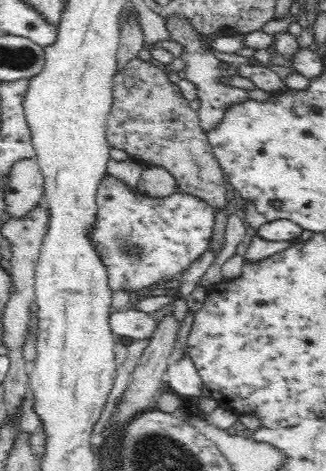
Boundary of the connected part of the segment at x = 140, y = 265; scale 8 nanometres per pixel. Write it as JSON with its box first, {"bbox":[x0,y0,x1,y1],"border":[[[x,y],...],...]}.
{"bbox":[87,170,214,292],"border":[[[106,170],[95,186],[94,206],[95,216],[87,230],[87,240],[97,254],[103,266],[104,280],[111,292],[134,292],[140,288],[151,287],[160,280],[181,276],[192,262],[197,260],[209,248],[213,235],[214,208],[206,204],[201,196],[194,196],[187,192],[172,192],[168,196],[150,196],[138,192],[127,182],[116,177],[110,170]]]}

